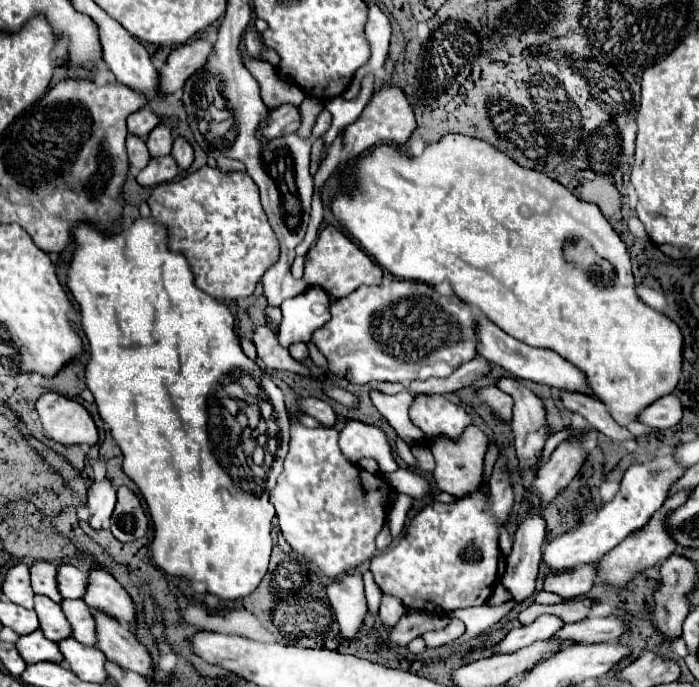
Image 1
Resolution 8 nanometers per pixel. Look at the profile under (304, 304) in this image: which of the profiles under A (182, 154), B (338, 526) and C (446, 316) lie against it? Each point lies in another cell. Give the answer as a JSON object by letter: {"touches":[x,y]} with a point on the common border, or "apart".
{"A":"apart","B":"apart","C":{"touches":[322,324]}}

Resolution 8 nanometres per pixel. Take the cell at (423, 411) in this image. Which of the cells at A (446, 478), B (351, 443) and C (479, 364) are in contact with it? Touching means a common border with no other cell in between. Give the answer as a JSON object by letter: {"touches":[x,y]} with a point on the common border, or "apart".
{"A":{"touches":[449,435]},"B":"apart","C":{"touches":[432,395]}}

